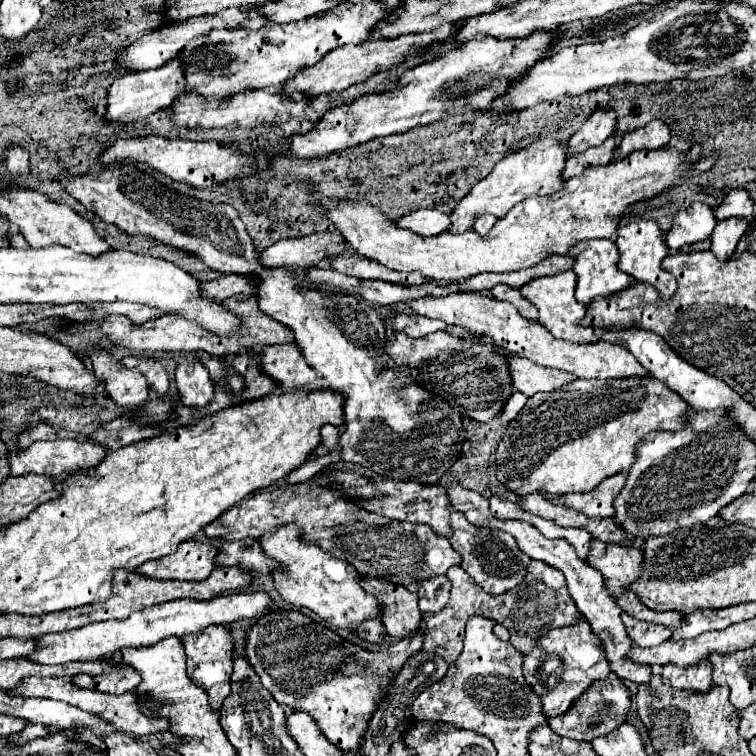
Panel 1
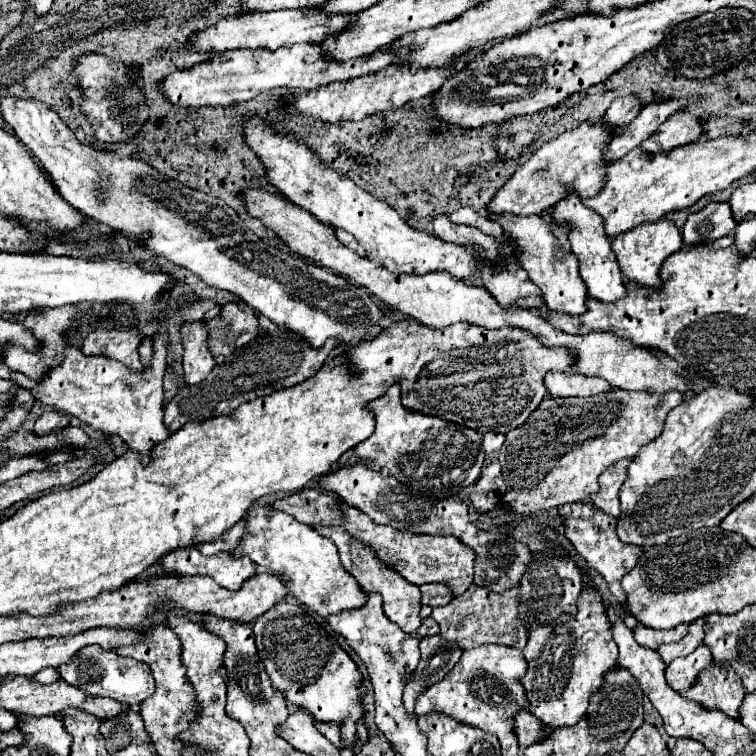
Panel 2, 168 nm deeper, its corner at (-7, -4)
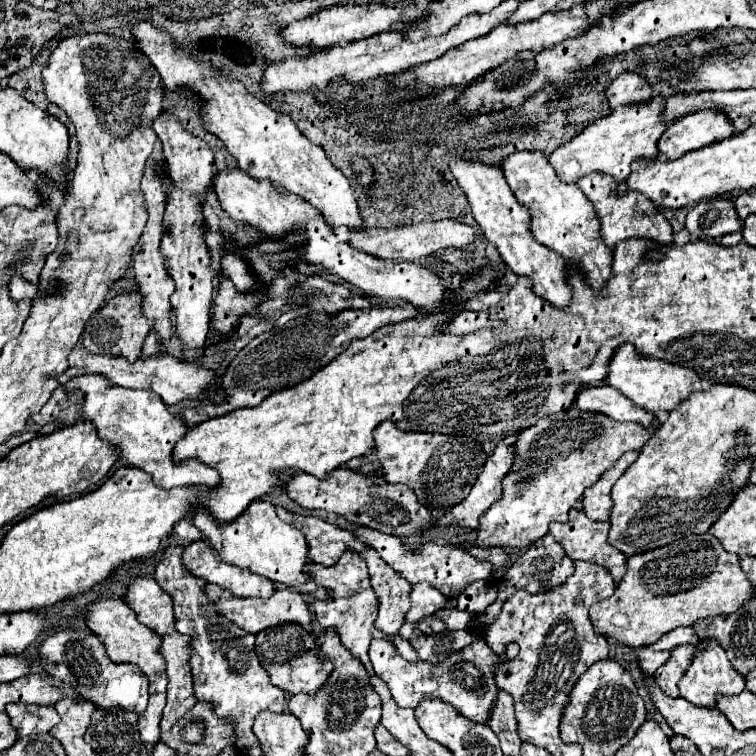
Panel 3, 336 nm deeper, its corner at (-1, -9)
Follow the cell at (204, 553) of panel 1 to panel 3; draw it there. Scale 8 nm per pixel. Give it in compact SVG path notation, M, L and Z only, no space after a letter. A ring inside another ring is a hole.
M208 542L188 544L182 552L182 564L192 576L230 590L234 596L268 598L274 592L272 580L258 576L248 568L224 564Z

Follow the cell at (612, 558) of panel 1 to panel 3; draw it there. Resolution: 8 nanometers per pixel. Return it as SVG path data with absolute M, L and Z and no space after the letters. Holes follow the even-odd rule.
M570 510L568 514L568 522L566 524L560 524L560 522L554 522L550 524L550 534L554 536L554 540L566 550L566 554L572 558L572 560L584 560L584 562L594 562L594 564L600 564L604 566L614 582L618 584L622 580L622 576L626 574L628 566L626 566L626 556L622 556L622 552L618 552L614 546L608 544L606 536L608 536L608 522L596 522L596 520L590 520L584 510Z

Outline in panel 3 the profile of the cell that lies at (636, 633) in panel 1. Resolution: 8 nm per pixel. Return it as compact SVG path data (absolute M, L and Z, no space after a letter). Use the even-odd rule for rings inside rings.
M692 626L676 628L676 630L668 632L666 636L662 636L656 644L650 644L648 648L652 648L652 650L670 650L670 648L678 648L678 646L684 646L684 644L692 644L692 646L698 644L698 636L696 636Z

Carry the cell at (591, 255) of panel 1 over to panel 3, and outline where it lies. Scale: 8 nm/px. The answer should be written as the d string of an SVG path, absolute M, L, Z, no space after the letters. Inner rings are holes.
M512 152L504 158L502 168L518 202L522 202L532 214L530 228L534 230L534 238L558 252L568 266L574 266L588 288L602 292L610 278L612 250L602 244L602 238L598 236L598 216L594 216L594 208L590 208L582 190L562 182L540 152Z

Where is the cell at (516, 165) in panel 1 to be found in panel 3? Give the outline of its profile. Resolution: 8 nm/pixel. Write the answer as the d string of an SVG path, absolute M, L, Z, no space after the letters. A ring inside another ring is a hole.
M656 96L652 102L638 104L634 108L616 108L608 116L594 120L590 126L586 126L578 136L558 146L550 156L548 162L556 170L556 174L566 184L578 184L580 178L588 174L606 174L614 180L622 182L630 174L630 164L638 158L656 158L656 142L666 130L666 122L660 118L660 112L664 108L664 98Z

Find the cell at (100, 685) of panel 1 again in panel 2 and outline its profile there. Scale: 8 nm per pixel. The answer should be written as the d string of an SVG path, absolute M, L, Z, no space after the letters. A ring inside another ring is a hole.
M82 647L74 657L72 663L64 663L64 667L58 667L60 677L74 687L80 687L88 695L96 697L110 697L120 703L128 703L130 707L138 707L144 699L152 697L154 693L154 679L152 671L146 663L140 663L130 657L120 657L114 651L102 651L100 647Z

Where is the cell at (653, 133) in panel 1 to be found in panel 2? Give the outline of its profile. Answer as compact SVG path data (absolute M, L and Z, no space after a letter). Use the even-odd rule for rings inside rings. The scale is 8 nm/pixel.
M678 111L664 125L660 125L658 131L652 133L652 137L648 137L640 147L650 153L662 153L674 147L694 143L702 133L704 127L698 117L688 111Z

